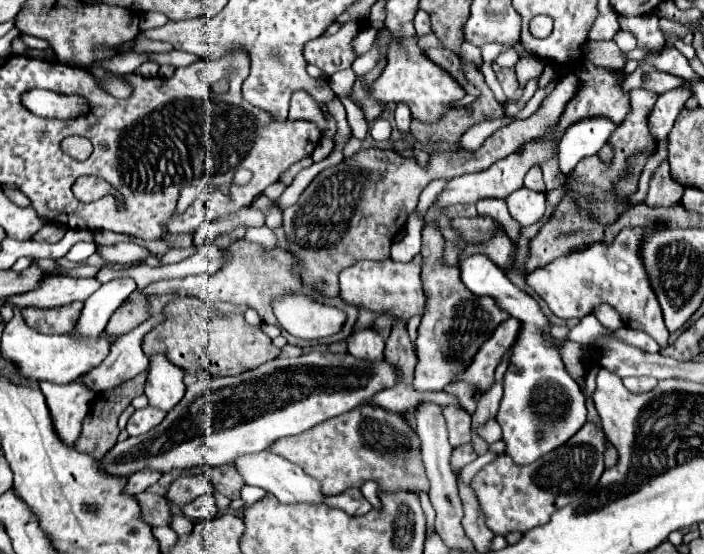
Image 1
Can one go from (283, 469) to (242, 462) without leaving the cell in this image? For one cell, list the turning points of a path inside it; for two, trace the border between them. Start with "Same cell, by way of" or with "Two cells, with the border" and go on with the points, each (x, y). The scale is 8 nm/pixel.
Same cell, by way of (263, 466)

